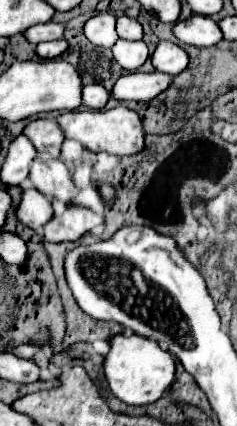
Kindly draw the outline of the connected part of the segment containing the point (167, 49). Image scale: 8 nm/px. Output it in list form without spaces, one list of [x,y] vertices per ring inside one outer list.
[[[162,40],[156,48],[156,52],[152,54],[152,64],[158,72],[178,76],[188,66],[188,54],[178,44]]]

